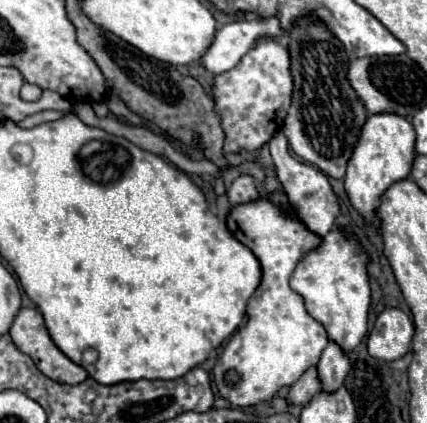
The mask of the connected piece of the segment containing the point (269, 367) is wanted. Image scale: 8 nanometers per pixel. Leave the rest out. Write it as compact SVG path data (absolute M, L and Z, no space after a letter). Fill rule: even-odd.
M267 198L233 206L227 216L227 228L257 256L263 278L247 302L247 324L227 342L213 374L223 398L235 406L251 406L273 398L279 388L297 382L307 368L319 362L323 348L329 344L323 324L305 312L303 298L289 286L295 266L305 254L309 254L309 250L315 250L323 238ZM229 370L239 376L235 384L227 384L223 378Z

